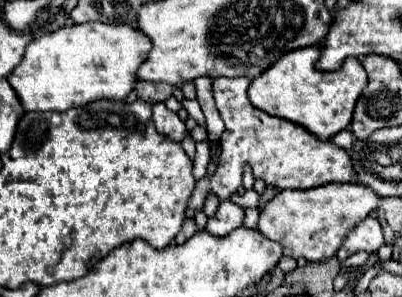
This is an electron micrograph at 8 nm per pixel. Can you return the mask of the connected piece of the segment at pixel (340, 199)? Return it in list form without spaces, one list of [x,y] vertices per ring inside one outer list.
[[[327,183],[323,187],[315,187],[315,189],[305,189],[305,191],[279,191],[267,205],[265,209],[261,209],[261,219],[259,219],[259,231],[271,239],[277,241],[283,247],[283,255],[299,259],[305,257],[307,261],[325,261],[329,257],[335,255],[335,251],[339,249],[339,243],[343,243],[343,239],[347,237],[347,231],[351,231],[351,227],[355,227],[361,219],[365,219],[371,211],[375,211],[379,207],[381,197],[371,189],[365,187],[361,183]]]

